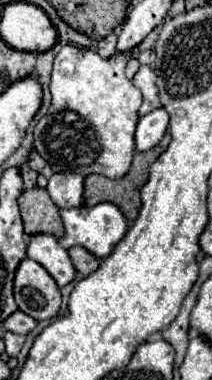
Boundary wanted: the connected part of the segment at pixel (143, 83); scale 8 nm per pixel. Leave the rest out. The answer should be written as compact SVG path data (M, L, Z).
M140 66L138 68L138 72L134 74L134 78L132 78L132 84L136 86L136 88L140 88L140 92L142 92L142 98L144 98L144 102L142 102L142 106L140 106L140 114L144 116L144 114L148 114L148 112L152 112L154 108L160 108L162 104L160 104L160 98L158 98L158 86L156 86L156 74L154 74L154 70L150 68L150 66Z

